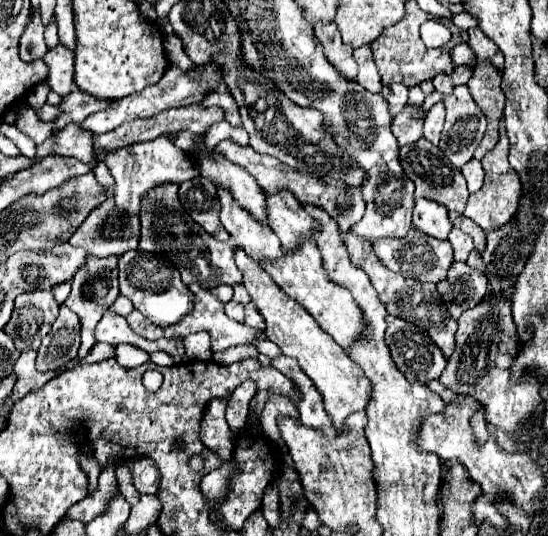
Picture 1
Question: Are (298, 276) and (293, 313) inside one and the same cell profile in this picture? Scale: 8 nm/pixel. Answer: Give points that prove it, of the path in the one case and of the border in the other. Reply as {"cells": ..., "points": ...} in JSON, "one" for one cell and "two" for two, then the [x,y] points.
{"cells":"two","points":[[262,264],[267,274],[279,285],[279,288],[289,298],[301,304],[315,318],[316,323],[327,334],[330,334],[333,340],[347,352]]}

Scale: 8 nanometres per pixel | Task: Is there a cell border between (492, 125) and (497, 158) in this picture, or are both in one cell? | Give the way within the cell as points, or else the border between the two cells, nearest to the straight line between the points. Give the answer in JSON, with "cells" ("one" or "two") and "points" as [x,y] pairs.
{"cells":"two","points":[[481,161],[483,159],[483,156],[485,156],[485,154],[489,150],[492,150],[498,144],[499,128],[502,123]]}

